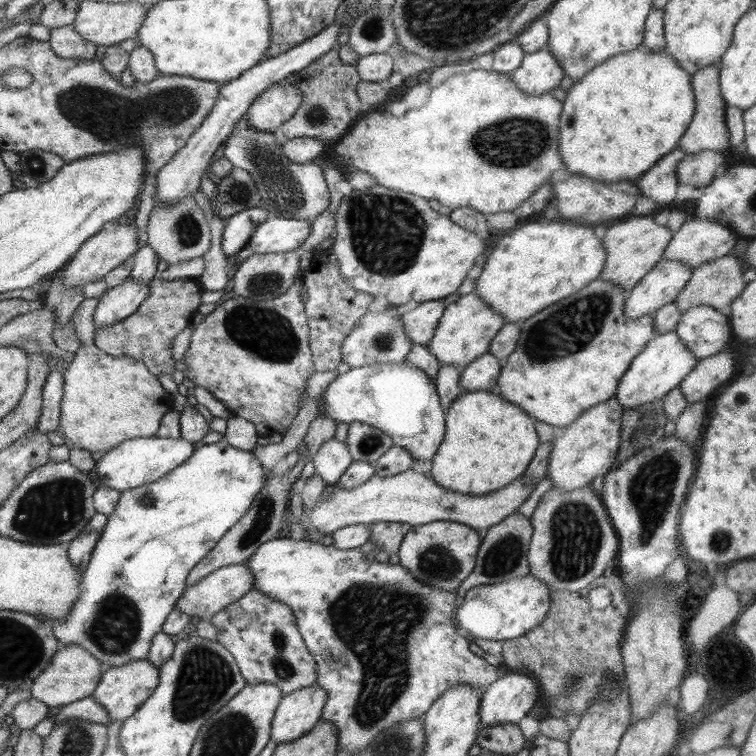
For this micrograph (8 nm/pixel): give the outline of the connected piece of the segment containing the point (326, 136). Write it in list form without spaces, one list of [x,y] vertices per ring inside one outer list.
[[[335,47],[312,62],[312,65],[294,74],[294,78],[293,84],[302,91],[304,100],[294,116],[282,125],[282,132],[286,138],[292,140],[308,137],[322,142],[340,140],[362,114],[361,102],[356,96],[356,86],[361,80],[356,66],[344,64],[340,59],[338,48]]]

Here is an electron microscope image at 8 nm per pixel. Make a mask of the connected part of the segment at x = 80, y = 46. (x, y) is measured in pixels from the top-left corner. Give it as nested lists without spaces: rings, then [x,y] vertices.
[[[72,25],[50,28],[50,34],[51,49],[62,59],[82,61],[99,58],[97,45],[84,40]]]

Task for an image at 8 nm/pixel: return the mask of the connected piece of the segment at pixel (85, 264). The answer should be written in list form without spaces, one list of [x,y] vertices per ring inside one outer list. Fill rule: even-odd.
[[[131,221],[128,225],[119,224],[109,232],[102,229],[88,240],[75,252],[73,257],[59,270],[57,276],[61,276],[63,286],[84,286],[89,282],[102,279],[107,272],[129,261],[130,257],[138,250],[138,233]]]

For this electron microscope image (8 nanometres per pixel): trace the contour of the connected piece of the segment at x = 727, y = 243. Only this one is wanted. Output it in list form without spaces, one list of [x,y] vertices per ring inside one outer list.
[[[688,216],[672,235],[663,258],[683,262],[692,269],[726,256],[738,240],[735,230],[707,218]]]

